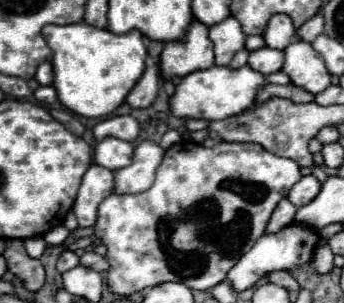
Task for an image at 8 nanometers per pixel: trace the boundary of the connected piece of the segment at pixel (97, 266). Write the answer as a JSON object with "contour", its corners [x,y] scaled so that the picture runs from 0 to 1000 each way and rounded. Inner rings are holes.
{"contour":[[[270,828],[241,835],[241,848],[235,848],[235,875],[241,875],[241,881],[259,881],[259,888],[276,888],[276,894],[288,894],[288,901],[311,894],[311,881],[317,881],[311,861],[305,861],[305,848],[294,848],[294,842],[270,835]]]}

